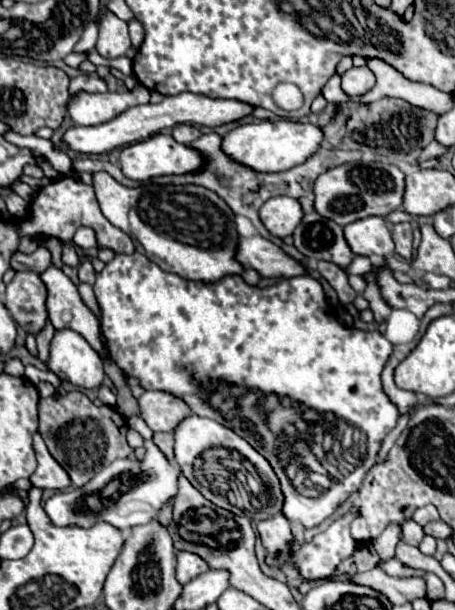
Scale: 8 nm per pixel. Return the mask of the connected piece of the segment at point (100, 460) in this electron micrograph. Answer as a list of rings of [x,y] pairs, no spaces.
[[[69,392],[59,400],[53,396],[41,398],[39,430],[51,456],[69,472],[75,488],[85,486],[101,466],[109,466],[113,460],[129,458],[133,454],[133,448],[125,440],[125,418],[119,416],[111,406],[95,406],[83,392]]]

